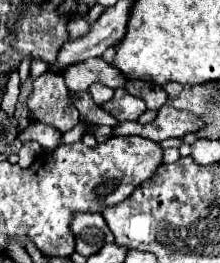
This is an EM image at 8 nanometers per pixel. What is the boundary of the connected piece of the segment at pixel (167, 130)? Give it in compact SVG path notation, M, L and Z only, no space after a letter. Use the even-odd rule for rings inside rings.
M163 105L153 123L141 125L137 121L133 123L123 121L123 123L117 123L117 127L113 127L113 135L139 135L151 141L163 141L169 137L183 137L187 133L195 133L199 127L203 125L193 113Z

